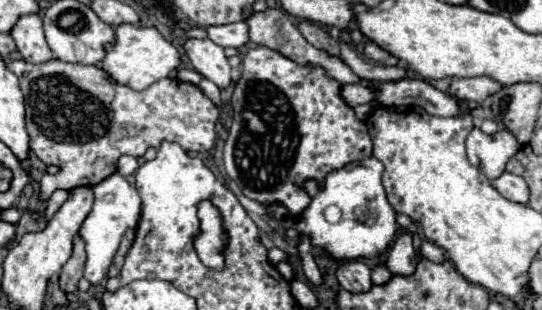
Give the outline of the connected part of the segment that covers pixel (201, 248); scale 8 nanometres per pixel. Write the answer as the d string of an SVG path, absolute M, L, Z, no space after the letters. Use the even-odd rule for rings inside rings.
M202 201L198 205L198 217L200 217L202 233L194 241L196 253L206 267L222 269L224 267L222 249L226 247L226 241L228 241L226 233L222 229L222 217L210 201Z

